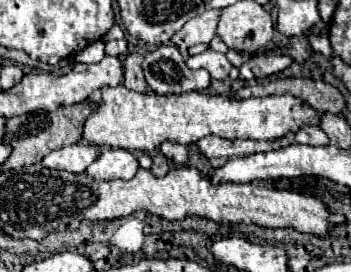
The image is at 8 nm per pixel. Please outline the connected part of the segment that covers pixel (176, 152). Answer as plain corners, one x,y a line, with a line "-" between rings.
165,141
161,145
161,153
173,163
173,165
185,165
187,161
187,147
173,143
173,141

